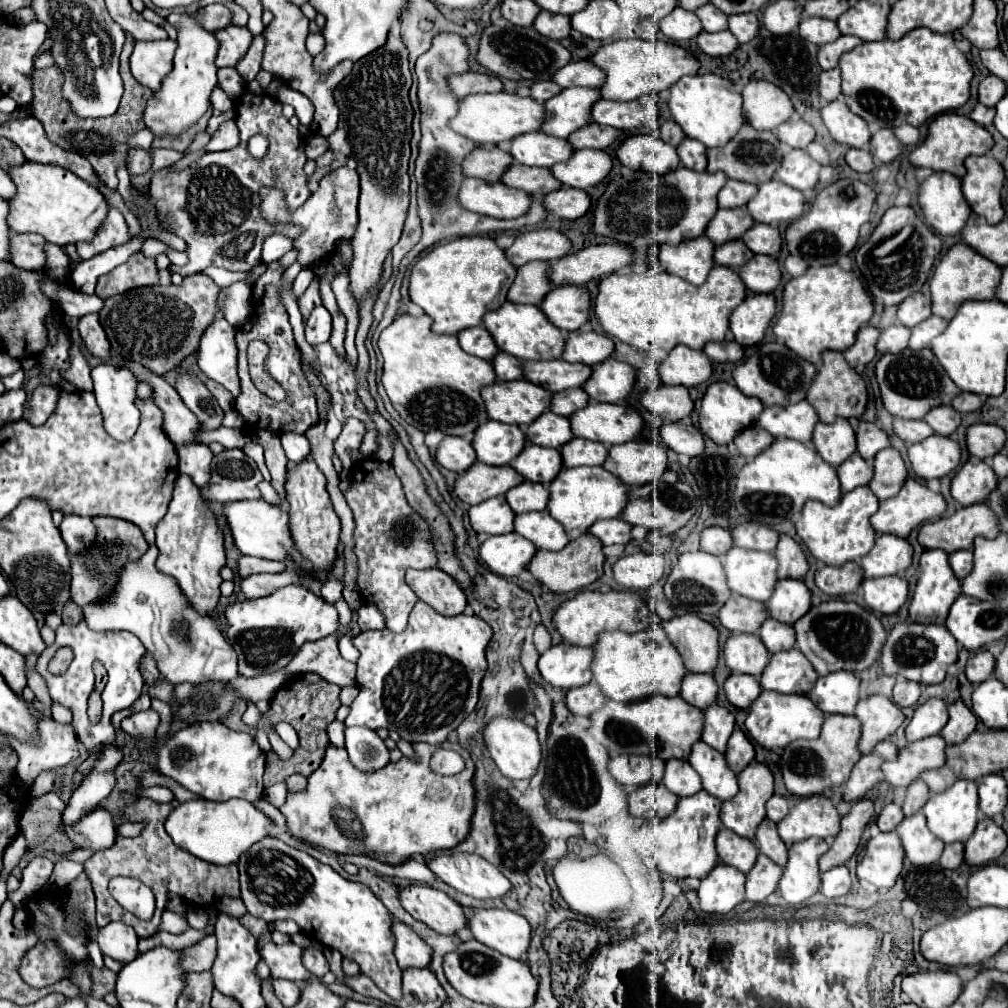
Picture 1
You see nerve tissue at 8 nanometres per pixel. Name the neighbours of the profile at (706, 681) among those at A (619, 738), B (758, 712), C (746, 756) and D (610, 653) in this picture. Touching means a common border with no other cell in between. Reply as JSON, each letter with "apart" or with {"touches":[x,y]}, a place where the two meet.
{"A":{"touches":[690,704]},"B":"apart","C":"apart","D":{"touches":[681,683]}}

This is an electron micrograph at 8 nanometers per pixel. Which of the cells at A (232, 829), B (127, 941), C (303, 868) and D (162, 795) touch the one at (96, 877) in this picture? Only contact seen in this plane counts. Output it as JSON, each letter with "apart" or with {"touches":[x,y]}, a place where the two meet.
{"A":{"touches":[189,851]},"B":{"touches":[124,923]},"C":{"touches":[239,879]},"D":{"touches":[160,802]}}

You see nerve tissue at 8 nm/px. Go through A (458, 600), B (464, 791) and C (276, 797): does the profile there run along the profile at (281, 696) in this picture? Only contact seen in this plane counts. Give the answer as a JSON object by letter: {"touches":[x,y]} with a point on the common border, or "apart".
{"A":"apart","B":{"touches":[320,762]},"C":{"touches":[274,784]}}

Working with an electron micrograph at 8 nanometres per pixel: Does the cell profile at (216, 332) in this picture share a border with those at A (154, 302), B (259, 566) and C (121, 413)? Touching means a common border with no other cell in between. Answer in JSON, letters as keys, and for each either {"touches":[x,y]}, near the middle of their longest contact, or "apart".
{"A":{"touches":[201,333]},"B":"apart","C":"apart"}

